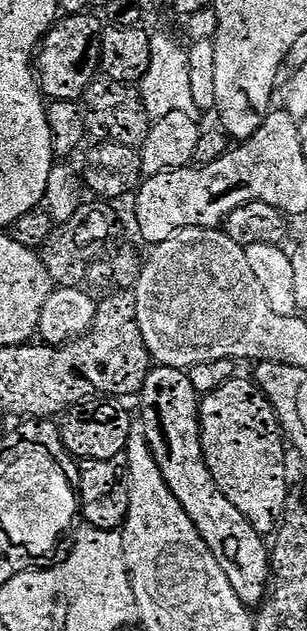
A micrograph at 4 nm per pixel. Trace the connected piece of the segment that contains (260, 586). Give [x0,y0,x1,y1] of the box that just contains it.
[139,366,273,606]

